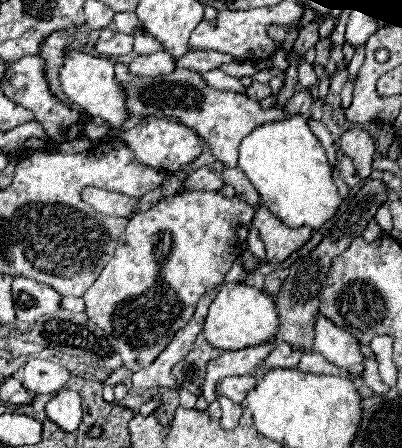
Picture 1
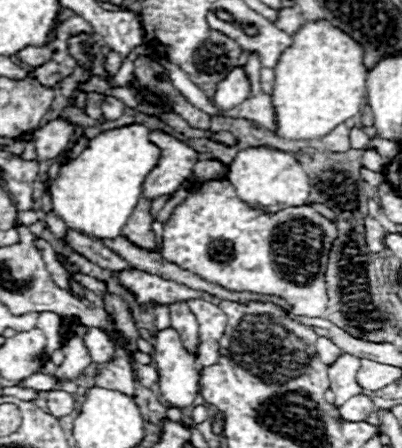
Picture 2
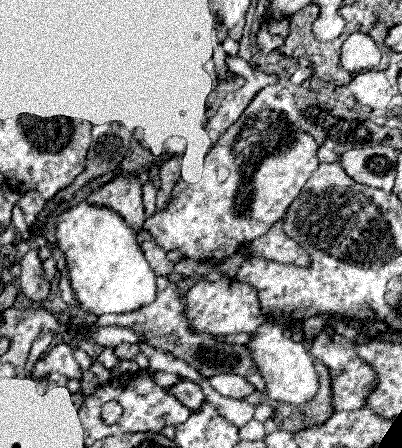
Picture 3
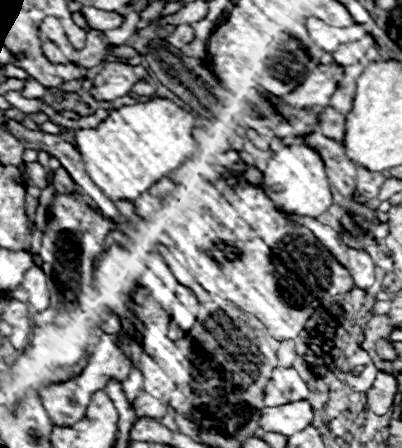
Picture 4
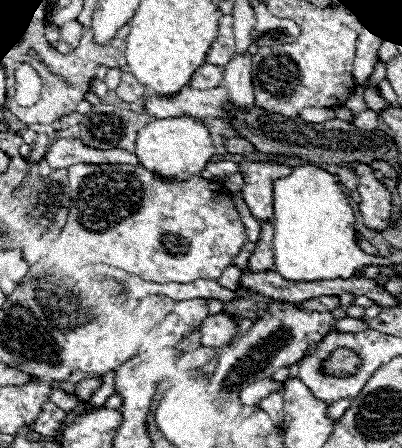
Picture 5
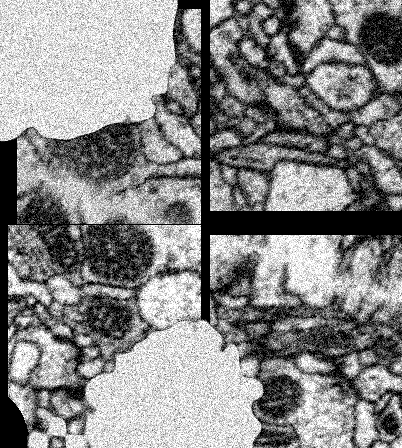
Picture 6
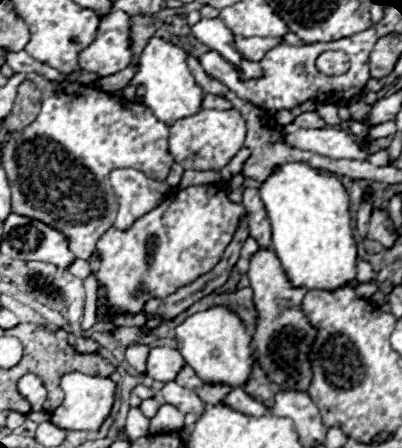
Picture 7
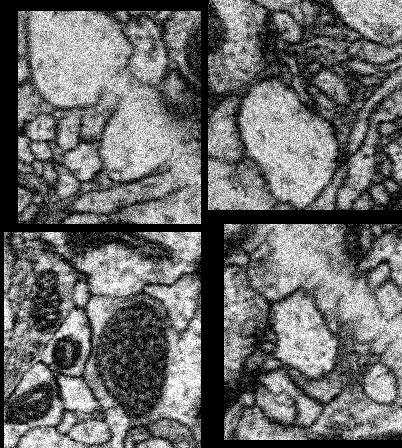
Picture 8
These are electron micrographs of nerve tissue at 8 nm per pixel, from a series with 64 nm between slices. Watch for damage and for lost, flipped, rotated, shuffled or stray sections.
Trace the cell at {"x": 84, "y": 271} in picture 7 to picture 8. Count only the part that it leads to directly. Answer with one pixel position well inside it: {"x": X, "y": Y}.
{"x": 81, "y": 296}

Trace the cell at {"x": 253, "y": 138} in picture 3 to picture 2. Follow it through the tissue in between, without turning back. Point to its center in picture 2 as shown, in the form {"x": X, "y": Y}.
{"x": 214, "y": 234}

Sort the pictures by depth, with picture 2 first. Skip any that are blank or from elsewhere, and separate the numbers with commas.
2, 6, 5, 4, 1, 3, 8, 7

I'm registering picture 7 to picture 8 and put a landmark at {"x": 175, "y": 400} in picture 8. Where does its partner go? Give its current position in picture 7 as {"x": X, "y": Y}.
{"x": 54, "y": 126}

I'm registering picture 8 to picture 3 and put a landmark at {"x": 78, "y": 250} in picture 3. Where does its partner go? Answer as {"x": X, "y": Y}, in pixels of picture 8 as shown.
{"x": 293, "y": 120}

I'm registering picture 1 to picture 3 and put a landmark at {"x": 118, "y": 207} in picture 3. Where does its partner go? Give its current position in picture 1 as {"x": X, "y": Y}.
{"x": 285, "y": 232}

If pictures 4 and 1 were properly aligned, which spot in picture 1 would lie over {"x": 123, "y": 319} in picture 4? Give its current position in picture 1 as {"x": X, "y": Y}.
{"x": 98, "y": 139}

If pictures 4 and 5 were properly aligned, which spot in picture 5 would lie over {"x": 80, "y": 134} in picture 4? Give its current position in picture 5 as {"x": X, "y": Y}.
{"x": 356, "y": 257}

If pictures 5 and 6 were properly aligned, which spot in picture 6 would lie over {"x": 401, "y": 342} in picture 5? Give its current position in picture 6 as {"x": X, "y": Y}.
{"x": 400, "y": 114}

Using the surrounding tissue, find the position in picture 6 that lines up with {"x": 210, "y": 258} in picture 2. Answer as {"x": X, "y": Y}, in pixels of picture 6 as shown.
{"x": 184, "y": 204}

